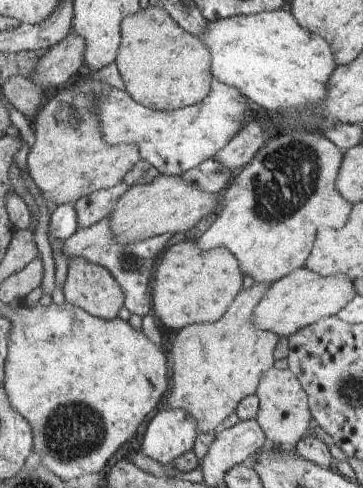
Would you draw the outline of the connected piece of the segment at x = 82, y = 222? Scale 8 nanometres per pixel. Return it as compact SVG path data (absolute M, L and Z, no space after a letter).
M123 182L112 189L101 189L89 196L79 199L76 203L79 229L93 226L96 222L109 217L115 210L118 200L131 190L131 185Z

